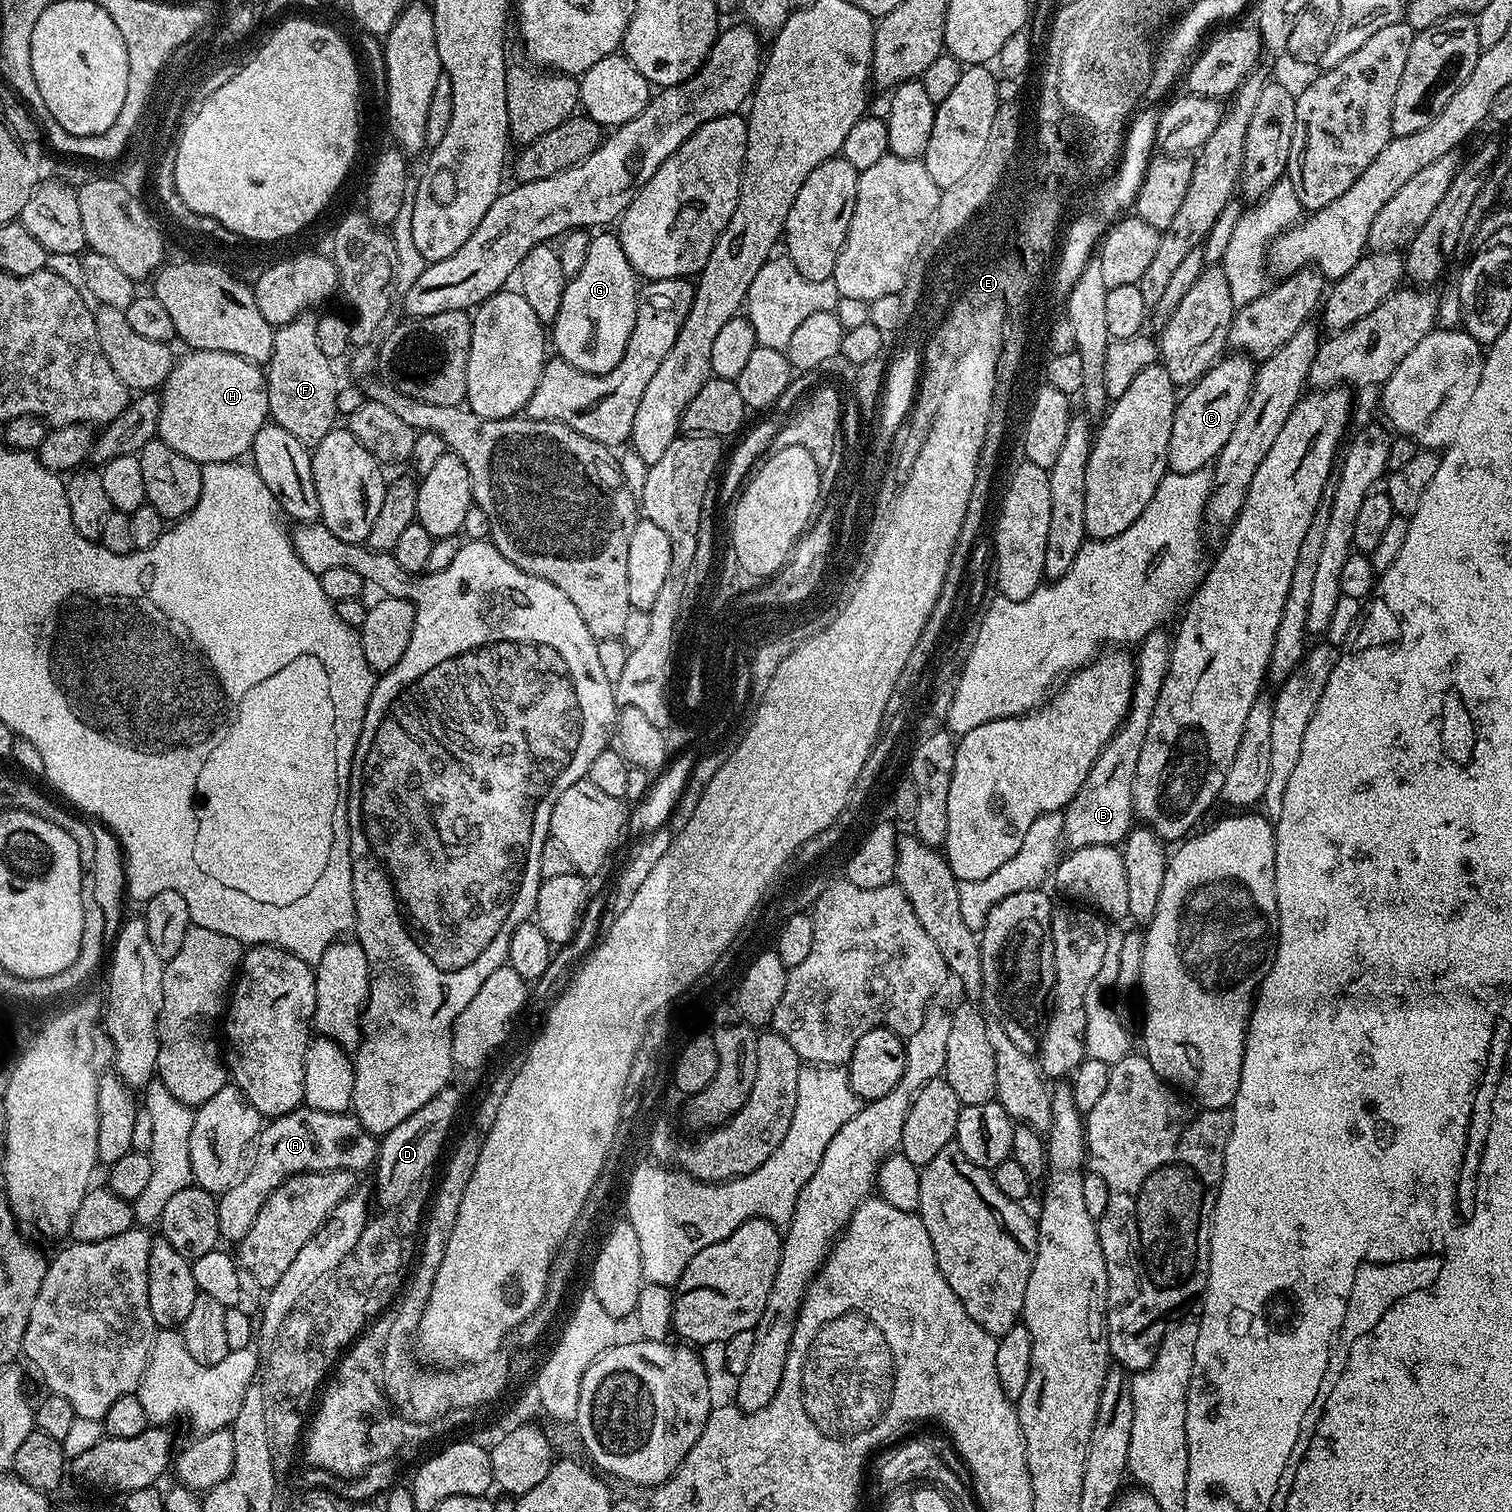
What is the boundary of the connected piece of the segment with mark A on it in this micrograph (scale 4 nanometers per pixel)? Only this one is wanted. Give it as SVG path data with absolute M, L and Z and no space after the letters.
M307 1106L295 1108L284 1116L269 1119L261 1127L259 1136L254 1141L255 1151L260 1151L256 1161L247 1165L246 1171L231 1184L226 1191L219 1193L218 1230L221 1241L229 1240L232 1246L239 1245L258 1210L270 1198L270 1194L283 1180L291 1176L301 1176L304 1172L354 1172L363 1174L375 1165L378 1155L378 1140L367 1132L355 1114L342 1112L319 1112Z

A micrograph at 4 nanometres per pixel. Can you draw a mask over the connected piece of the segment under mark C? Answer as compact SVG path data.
M1228 354L1216 361L1202 379L1179 397L1174 414L1174 430L1170 432L1168 466L1173 472L1190 474L1199 468L1208 468L1217 454L1226 446L1234 425L1250 398L1257 365L1251 356Z

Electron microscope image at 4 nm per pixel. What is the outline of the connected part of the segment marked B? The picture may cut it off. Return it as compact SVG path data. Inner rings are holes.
M1164 630L1151 632L1141 640L1134 652L1136 661L1136 681L1132 687L1132 701L1120 729L1106 742L1098 754L1086 782L1074 794L1074 798L1064 813L1063 843L1069 849L1088 846L1119 845L1134 827L1132 810L1132 787L1134 774L1138 770L1138 757L1142 754L1142 742L1146 742L1146 726L1150 726L1150 714L1158 703L1158 694L1162 694L1162 682L1168 673L1172 657L1172 640Z

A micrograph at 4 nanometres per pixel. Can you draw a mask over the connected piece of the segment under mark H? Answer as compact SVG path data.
M218 350L185 353L173 363L158 392L158 439L201 466L247 457L254 434L269 419L265 369L238 354Z

